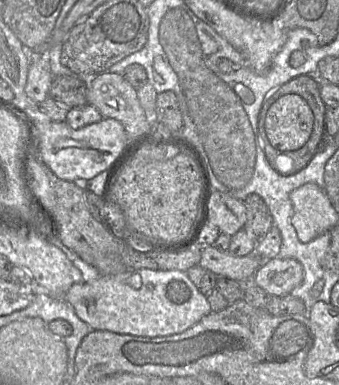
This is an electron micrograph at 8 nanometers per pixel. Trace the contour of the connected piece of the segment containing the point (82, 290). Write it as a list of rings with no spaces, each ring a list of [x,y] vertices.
[[[141,268],[113,275],[100,275],[92,281],[73,284],[65,293],[64,300],[73,308],[79,319],[94,330],[144,337],[181,333],[212,312],[207,297],[197,289],[186,272],[179,270]]]

